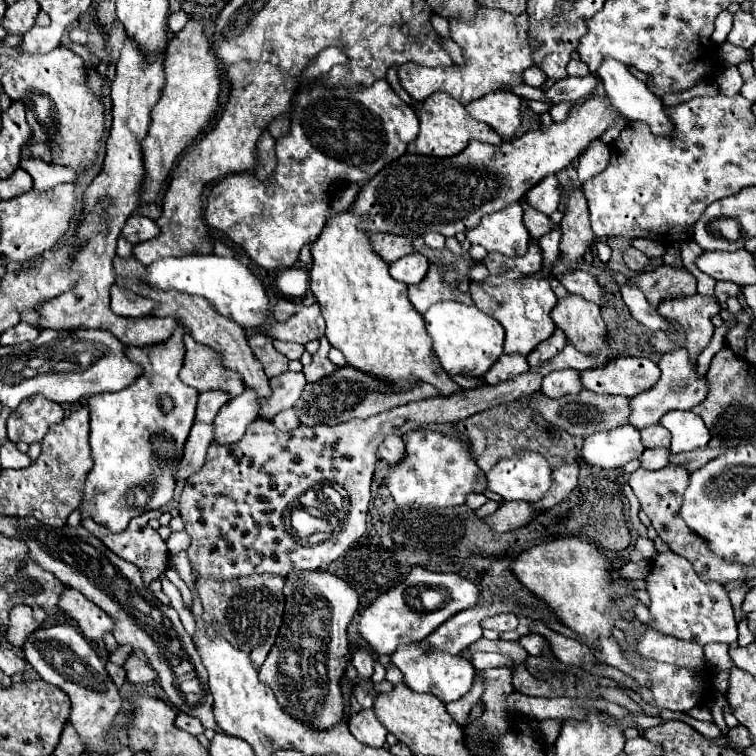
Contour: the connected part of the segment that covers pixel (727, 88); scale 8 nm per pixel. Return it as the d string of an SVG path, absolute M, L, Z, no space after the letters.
M727 67L721 71L721 75L717 77L717 85L719 85L719 93L727 95L727 97L733 97L739 93L741 85L743 85L743 79L737 71L737 67Z

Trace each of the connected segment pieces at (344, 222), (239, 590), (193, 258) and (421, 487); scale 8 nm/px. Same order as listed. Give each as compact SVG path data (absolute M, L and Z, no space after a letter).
M345 211L335 217L331 217L321 231L319 239L311 245L313 253L313 267L311 267L311 291L317 297L317 303L321 307L321 315L325 319L325 337L329 343L339 349L347 361L347 365L369 373L377 379L391 381L395 389L413 389L415 385L429 383L443 397L449 397L453 393L459 393L461 387L441 369L435 355L431 355L431 337L425 329L423 315L411 307L411 301L407 299L407 285L401 281L395 281L389 275L389 265L385 261L379 261L375 253L371 253L371 245L367 243L367 233L357 229L357 221L363 221L363 217Z
M251 575L231 581L199 581L197 593L203 601L207 637L225 637L235 649L245 651L255 667L261 667L281 627L285 609L283 583L285 579L279 575Z
M183 255L183 257L163 257L147 267L145 277L149 287L167 291L177 289L181 293L205 297L219 315L225 315L241 325L243 331L261 329L269 315L269 297L263 283L233 257L217 255Z
M411 431L405 435L407 457L403 463L387 469L385 483L397 505L431 505L451 507L463 505L467 493L483 493L487 487L485 473L469 457L469 445L433 431Z

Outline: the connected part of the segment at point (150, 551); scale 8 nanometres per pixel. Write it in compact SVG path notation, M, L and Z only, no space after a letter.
M147 511L147 513L131 519L129 527L127 527L123 533L111 533L107 527L95 523L95 521L93 521L89 515L85 515L85 513L81 513L81 525L87 527L89 533L93 533L95 537L99 537L115 555L119 555L121 559L137 565L137 567L141 569L141 577L143 577L143 581L145 581L145 585L147 585L147 589L149 589L149 583L151 583L153 579L157 579L157 577L167 569L167 565L169 565L169 551L167 551L165 541L159 537L159 533L157 533L155 529L151 529L151 527L147 525L147 521L153 519L153 517L159 517L159 513L157 513L157 511Z

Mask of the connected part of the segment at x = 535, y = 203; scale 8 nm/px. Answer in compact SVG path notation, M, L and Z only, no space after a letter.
M549 175L543 181L539 181L535 187L531 187L525 193L525 197L531 207L535 207L537 211L541 211L545 215L551 215L559 207L559 201L563 197L563 189L561 189L557 177Z

